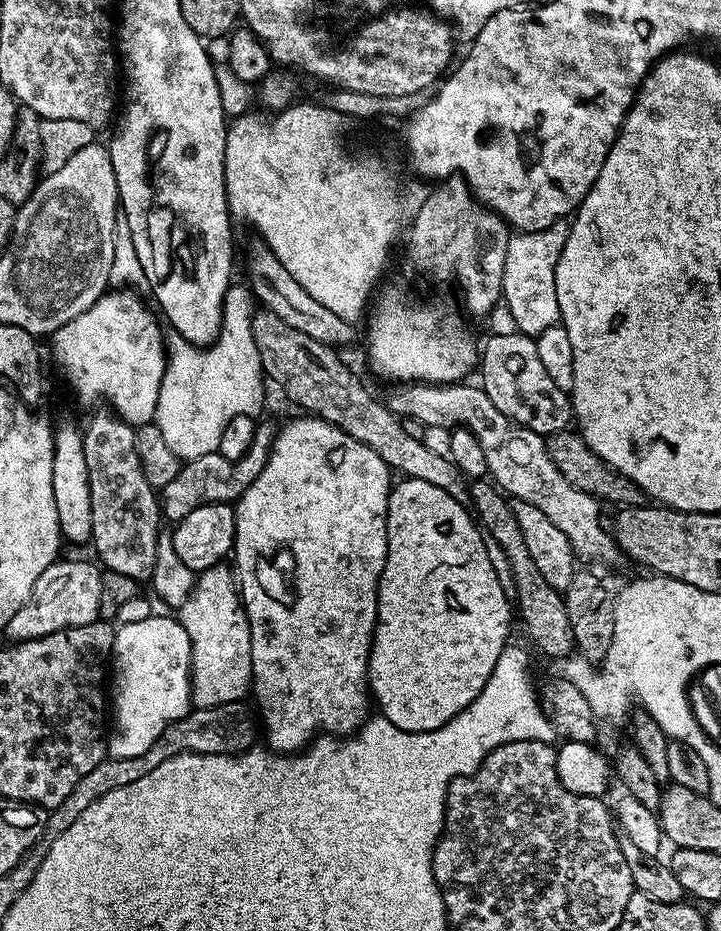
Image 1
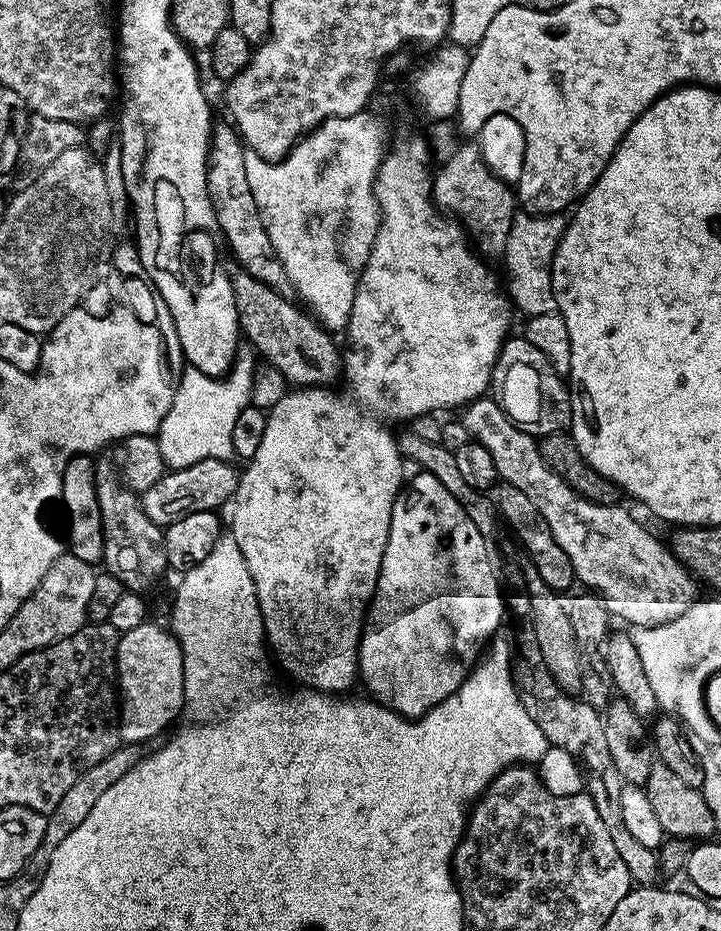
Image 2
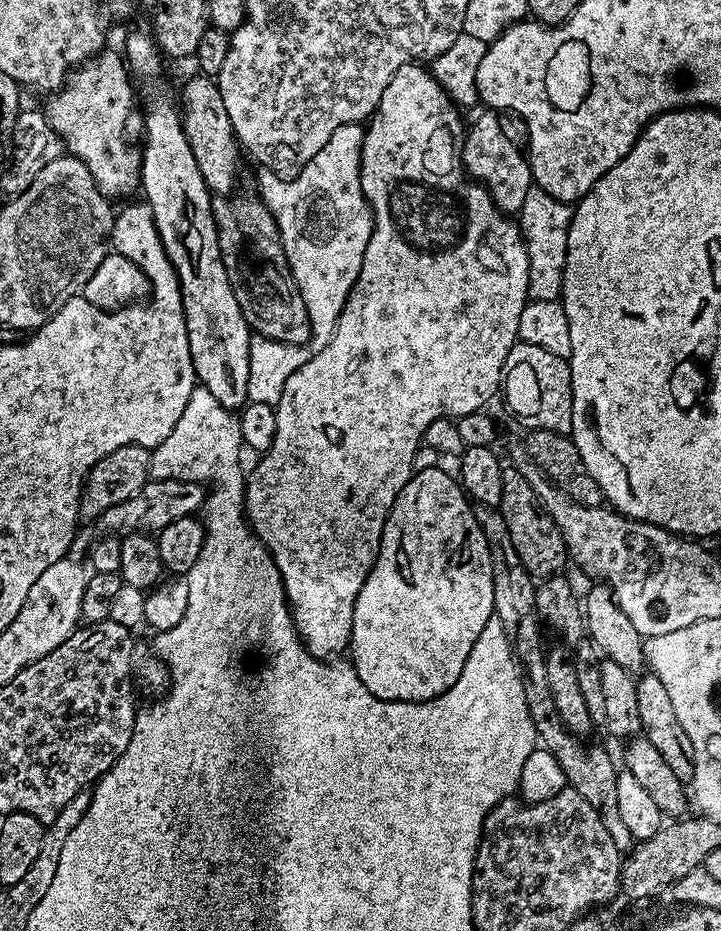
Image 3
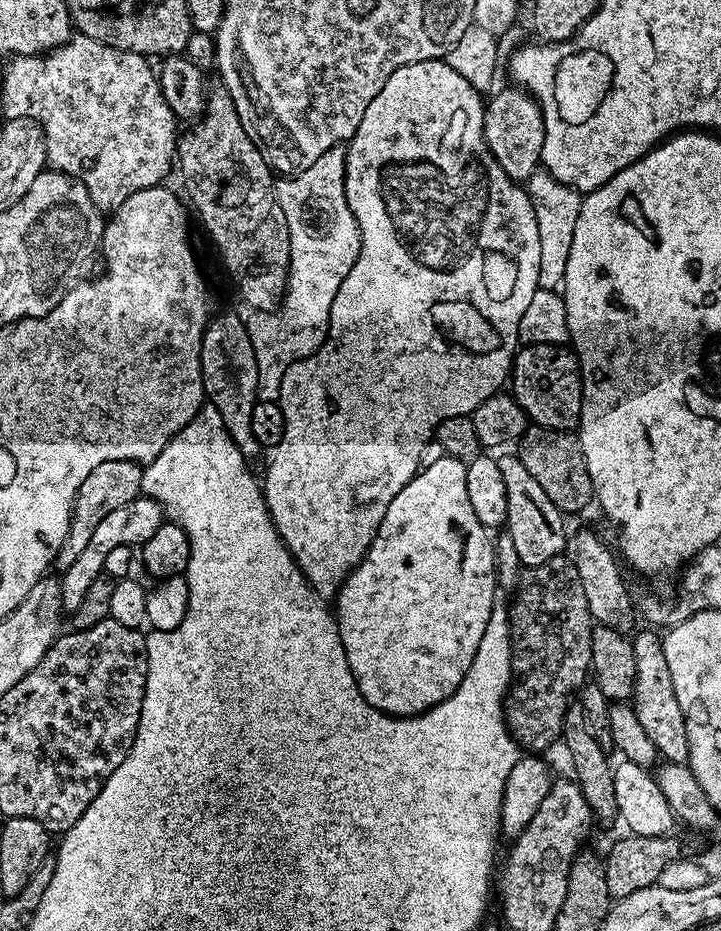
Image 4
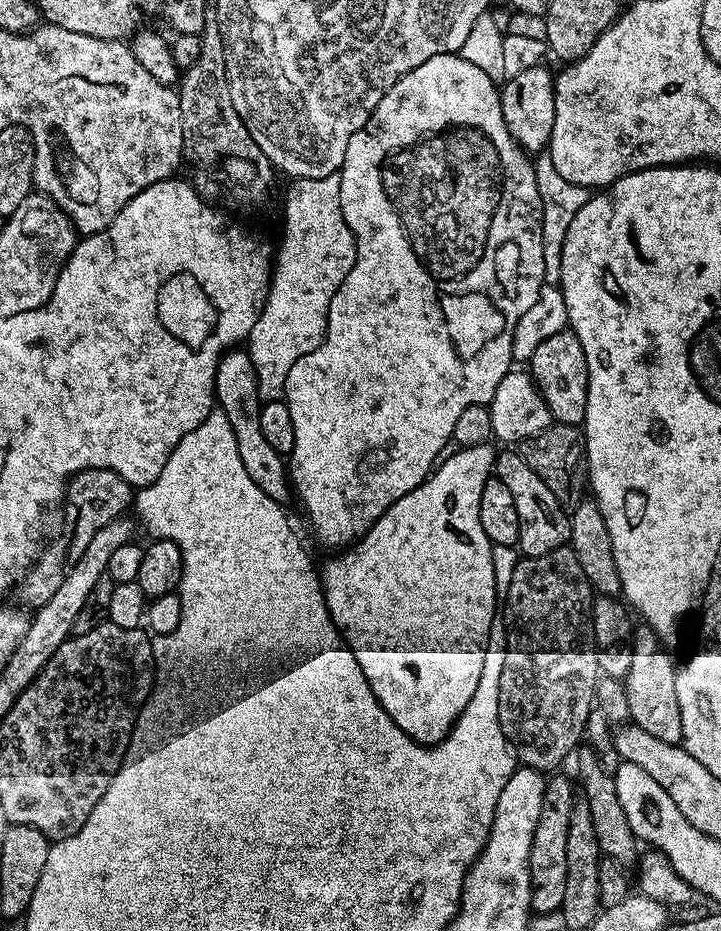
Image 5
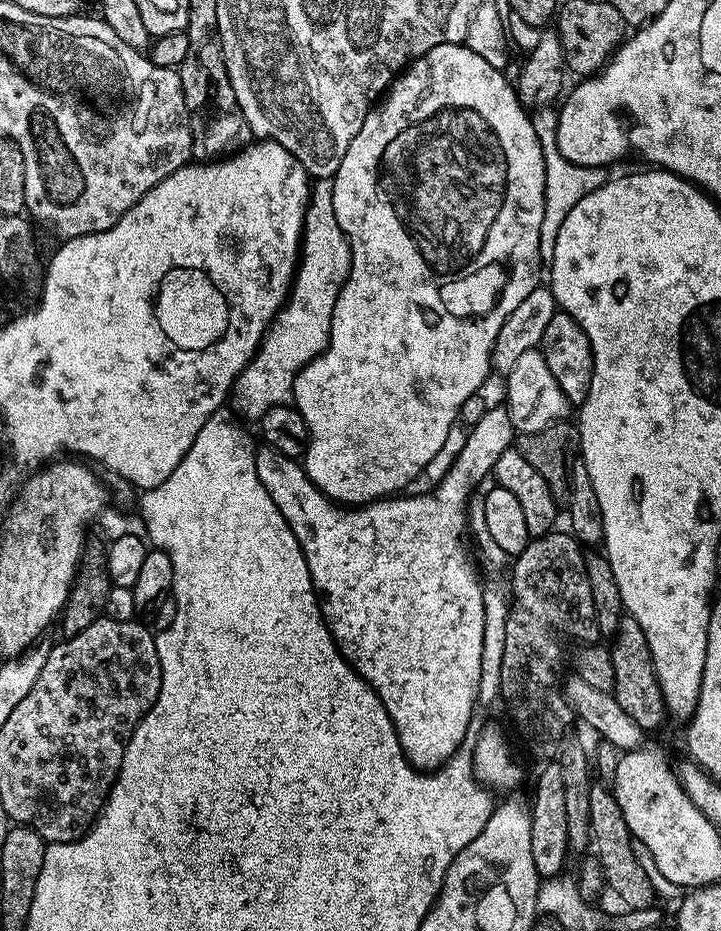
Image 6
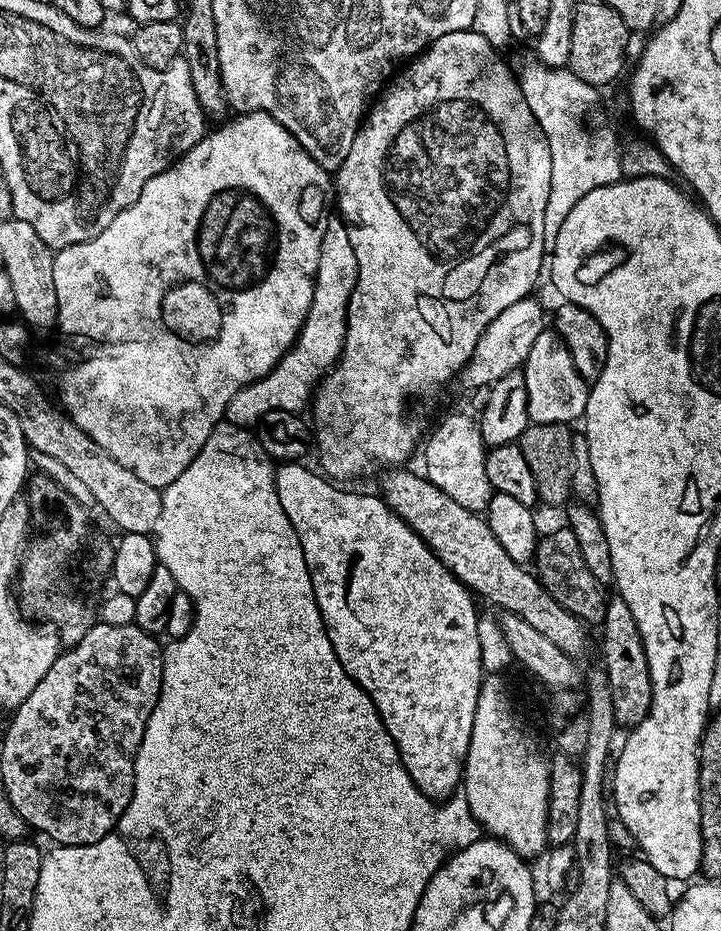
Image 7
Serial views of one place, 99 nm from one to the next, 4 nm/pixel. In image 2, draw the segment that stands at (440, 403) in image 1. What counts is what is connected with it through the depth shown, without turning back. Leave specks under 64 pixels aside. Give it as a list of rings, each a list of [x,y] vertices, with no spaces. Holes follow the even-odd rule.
[[[481,398],[473,400],[471,404],[467,405],[467,407],[463,409],[463,412],[462,419],[469,437],[471,437],[471,439],[477,444],[484,446],[486,450],[490,452],[490,457],[494,460],[494,466],[497,467],[499,479],[510,486],[518,486],[518,490],[522,490],[522,494],[526,494],[526,498],[530,498],[530,502],[534,502],[534,506],[537,508],[538,514],[542,514],[542,518],[546,518],[546,526],[550,526],[550,534],[554,534],[554,539],[558,541],[558,546],[562,546],[562,550],[565,552],[566,558],[570,558],[570,566],[574,570],[577,581],[579,581],[581,585],[584,583],[585,586],[588,587],[585,589],[591,590],[595,595],[599,596],[600,599],[604,601],[605,606],[613,617],[621,616],[626,623],[632,624],[631,626],[635,626],[636,628],[653,628],[654,626],[665,624],[674,618],[678,618],[686,611],[686,609],[688,609],[688,607],[691,606],[691,604],[696,603],[698,599],[698,593],[696,593],[696,588],[698,589],[698,581],[696,577],[688,571],[685,564],[682,563],[675,554],[673,554],[671,547],[669,547],[665,541],[663,544],[663,542],[660,541],[650,529],[643,528],[643,526],[640,525],[626,509],[624,509],[624,506],[621,506],[620,504],[595,504],[594,502],[590,502],[586,498],[582,498],[577,494],[576,491],[574,491],[574,489],[572,489],[571,486],[569,486],[567,482],[564,481],[563,478],[561,478],[558,473],[556,473],[555,470],[553,470],[544,461],[543,456],[540,453],[540,445],[537,437],[531,436],[529,432],[524,432],[520,428],[517,428],[516,423],[506,415],[503,408],[496,403],[495,399]]]

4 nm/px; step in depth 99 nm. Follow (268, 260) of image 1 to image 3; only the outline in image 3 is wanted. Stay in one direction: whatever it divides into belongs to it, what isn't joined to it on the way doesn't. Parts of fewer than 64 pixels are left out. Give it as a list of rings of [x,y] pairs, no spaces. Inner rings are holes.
[[[193,74],[180,92],[178,108],[182,113],[184,137],[198,162],[198,170],[206,182],[208,191],[216,198],[233,195],[236,184],[236,171],[240,168],[242,149],[230,126],[230,114],[226,114],[226,105],[222,102],[222,90],[211,76]]]

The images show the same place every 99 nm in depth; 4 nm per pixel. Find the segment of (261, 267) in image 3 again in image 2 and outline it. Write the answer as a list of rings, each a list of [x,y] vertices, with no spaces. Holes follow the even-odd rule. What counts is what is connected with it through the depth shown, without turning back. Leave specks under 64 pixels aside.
[[[243,270],[231,273],[232,289],[234,290],[234,302],[240,315],[240,331],[243,339],[261,357],[265,356],[267,363],[276,371],[284,375],[285,381],[289,385],[301,388],[314,388],[317,386],[328,386],[332,379],[339,377],[342,372],[342,352],[334,341],[333,333],[321,326],[307,311],[299,312],[294,305],[288,301],[281,293],[275,292],[270,286],[255,280],[249,272]]]

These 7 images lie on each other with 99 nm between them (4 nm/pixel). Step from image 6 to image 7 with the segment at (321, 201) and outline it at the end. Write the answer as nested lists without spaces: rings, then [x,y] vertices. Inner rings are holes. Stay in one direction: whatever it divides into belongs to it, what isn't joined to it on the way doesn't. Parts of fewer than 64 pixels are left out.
[[[339,218],[328,221],[315,277],[314,298],[310,302],[306,322],[292,343],[292,349],[276,363],[274,370],[238,390],[238,394],[230,398],[224,411],[227,423],[251,429],[260,421],[262,414],[270,414],[270,410],[303,413],[309,407],[320,381],[339,360],[346,338],[348,304],[358,282],[358,258],[354,258],[354,246],[350,246],[348,228]]]

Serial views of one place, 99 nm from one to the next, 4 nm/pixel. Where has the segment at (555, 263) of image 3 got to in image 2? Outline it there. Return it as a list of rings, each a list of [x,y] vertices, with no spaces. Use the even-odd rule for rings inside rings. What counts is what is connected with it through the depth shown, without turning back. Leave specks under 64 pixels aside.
[[[521,211],[510,226],[506,246],[502,253],[504,264],[508,267],[506,292],[511,303],[524,311],[525,317],[557,311],[556,295],[552,285],[552,259],[560,240],[564,237],[566,220],[560,214],[533,214]]]

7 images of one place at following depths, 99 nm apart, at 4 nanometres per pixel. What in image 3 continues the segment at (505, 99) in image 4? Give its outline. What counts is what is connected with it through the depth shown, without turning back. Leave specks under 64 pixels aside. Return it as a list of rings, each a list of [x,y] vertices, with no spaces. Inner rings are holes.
[[[492,112],[482,113],[466,132],[467,128],[462,136],[462,163],[465,173],[476,183],[484,185],[501,212],[519,213],[522,202],[526,202],[526,194],[534,187],[532,167],[529,166],[528,157],[521,145],[519,148],[504,133],[503,122]]]

